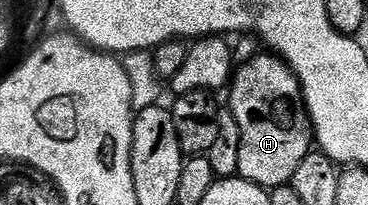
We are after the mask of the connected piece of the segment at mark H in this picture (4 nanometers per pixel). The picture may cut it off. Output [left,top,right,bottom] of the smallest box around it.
[228,53,314,189]

